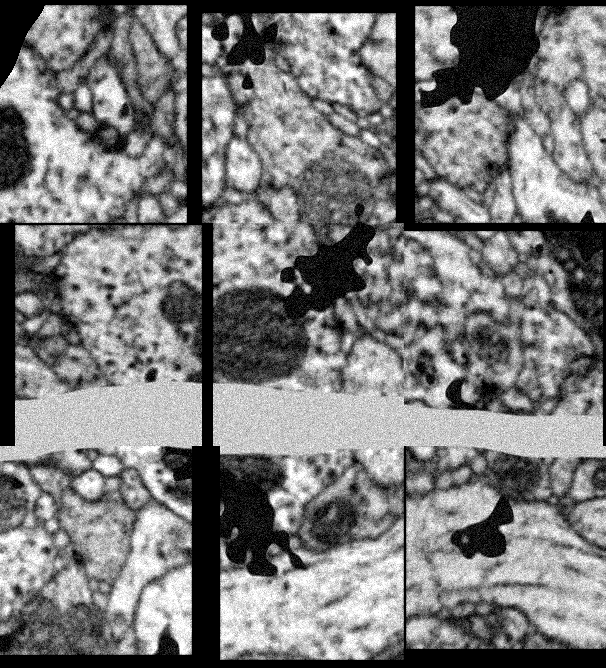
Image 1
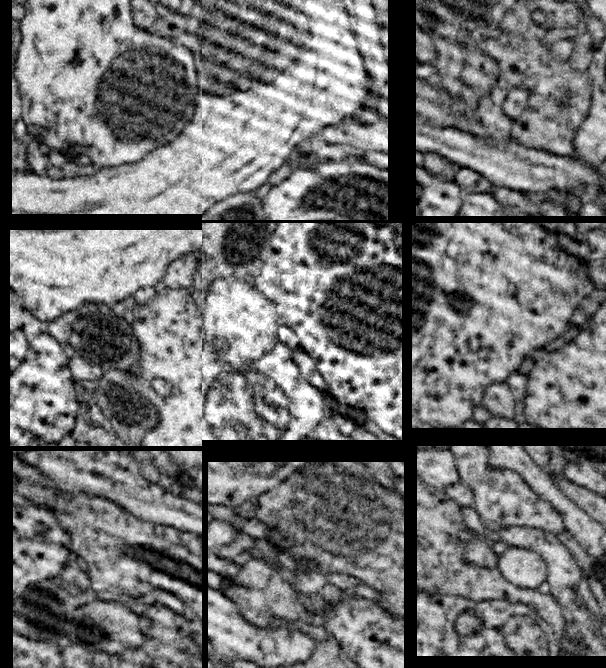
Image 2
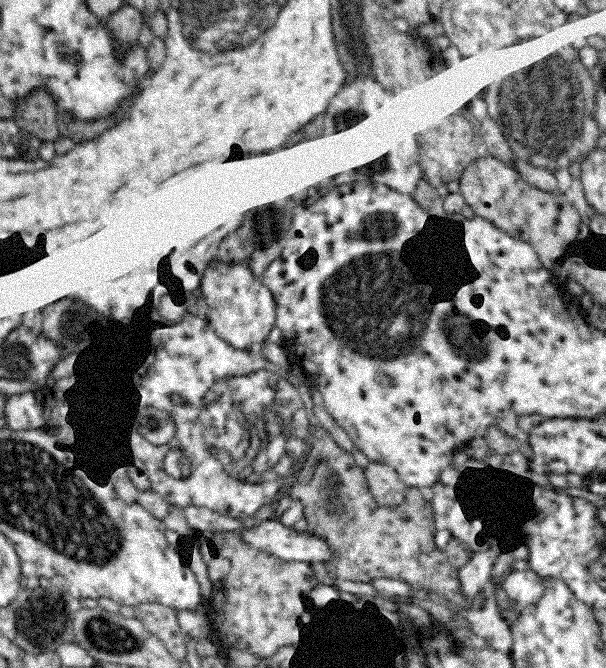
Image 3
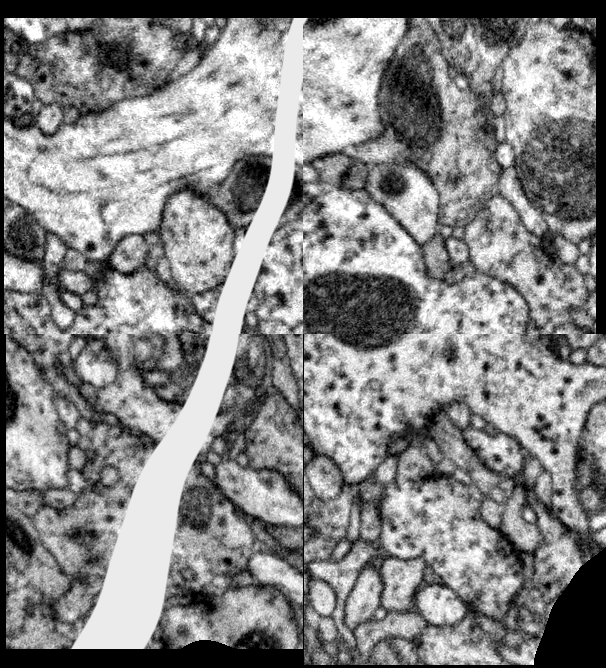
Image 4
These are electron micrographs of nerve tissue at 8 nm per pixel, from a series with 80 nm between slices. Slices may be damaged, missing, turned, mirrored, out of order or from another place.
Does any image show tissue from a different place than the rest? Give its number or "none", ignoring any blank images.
none

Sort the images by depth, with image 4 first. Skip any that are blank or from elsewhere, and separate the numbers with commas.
4, 3, 1, 2

